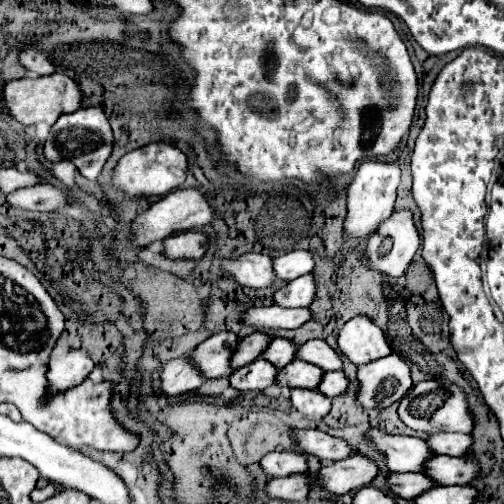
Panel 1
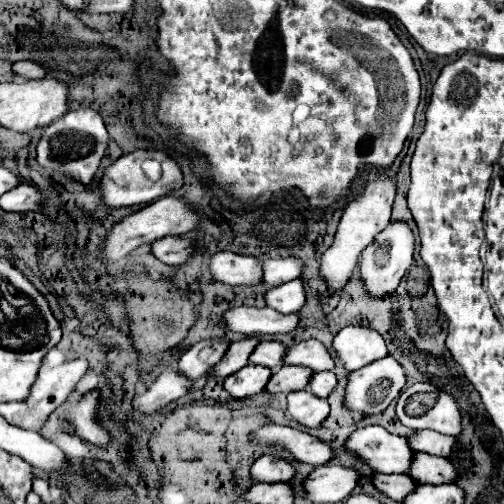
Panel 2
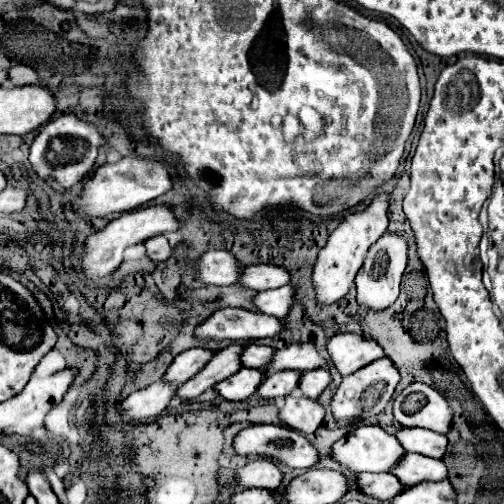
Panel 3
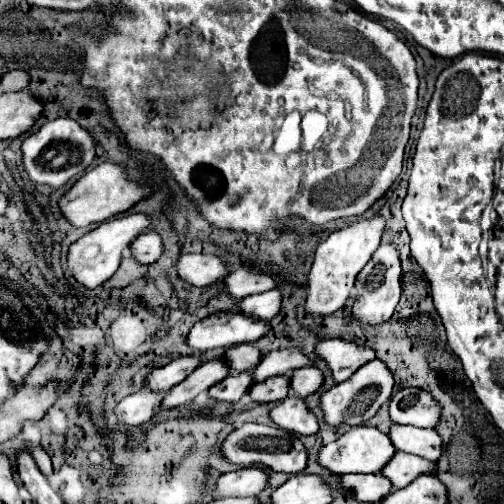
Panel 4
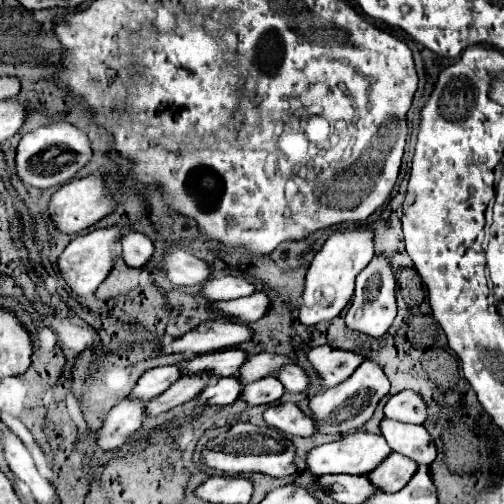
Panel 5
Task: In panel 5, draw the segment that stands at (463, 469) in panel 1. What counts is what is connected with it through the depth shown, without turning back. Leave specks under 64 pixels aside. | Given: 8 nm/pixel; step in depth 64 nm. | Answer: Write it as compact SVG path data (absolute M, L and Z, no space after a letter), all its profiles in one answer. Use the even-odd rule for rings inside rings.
M392 452L376 470L368 474L368 478L378 486L380 492L396 492L406 486L406 482L416 474L418 464L408 460L408 456L400 456Z

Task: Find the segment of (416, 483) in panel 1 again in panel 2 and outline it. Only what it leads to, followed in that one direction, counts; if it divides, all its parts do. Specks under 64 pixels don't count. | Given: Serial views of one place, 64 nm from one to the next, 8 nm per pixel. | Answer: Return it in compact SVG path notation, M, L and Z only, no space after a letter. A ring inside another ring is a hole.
M376 474L372 484L398 502L402 502L404 496L408 496L408 492L412 492L412 488L418 486L416 480L412 482L408 474Z

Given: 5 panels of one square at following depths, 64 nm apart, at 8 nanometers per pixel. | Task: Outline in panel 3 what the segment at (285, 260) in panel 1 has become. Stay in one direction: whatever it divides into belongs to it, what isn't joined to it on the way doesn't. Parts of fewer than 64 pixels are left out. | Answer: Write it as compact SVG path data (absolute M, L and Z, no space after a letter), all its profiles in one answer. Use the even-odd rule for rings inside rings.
M258 264L258 266L248 266L244 268L244 276L240 286L252 288L252 290L270 290L270 288L280 288L290 282L292 272L284 266L276 264Z

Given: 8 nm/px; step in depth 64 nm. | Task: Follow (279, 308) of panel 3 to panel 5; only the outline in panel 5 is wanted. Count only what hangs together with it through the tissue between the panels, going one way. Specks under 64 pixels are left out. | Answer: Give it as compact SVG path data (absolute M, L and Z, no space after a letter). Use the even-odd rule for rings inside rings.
M258 290L252 296L246 298L236 298L236 300L228 300L228 302L216 302L214 308L218 308L222 314L236 318L240 322L254 322L260 320L262 316L268 314L268 308L272 308L272 300L268 296L268 292Z

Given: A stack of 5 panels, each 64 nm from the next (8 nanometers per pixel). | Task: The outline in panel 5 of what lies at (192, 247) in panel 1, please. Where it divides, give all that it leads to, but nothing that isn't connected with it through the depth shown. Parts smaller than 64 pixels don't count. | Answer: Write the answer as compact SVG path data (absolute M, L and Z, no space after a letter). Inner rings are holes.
M130 232L122 236L122 258L132 268L146 266L154 256L154 242L142 232Z

